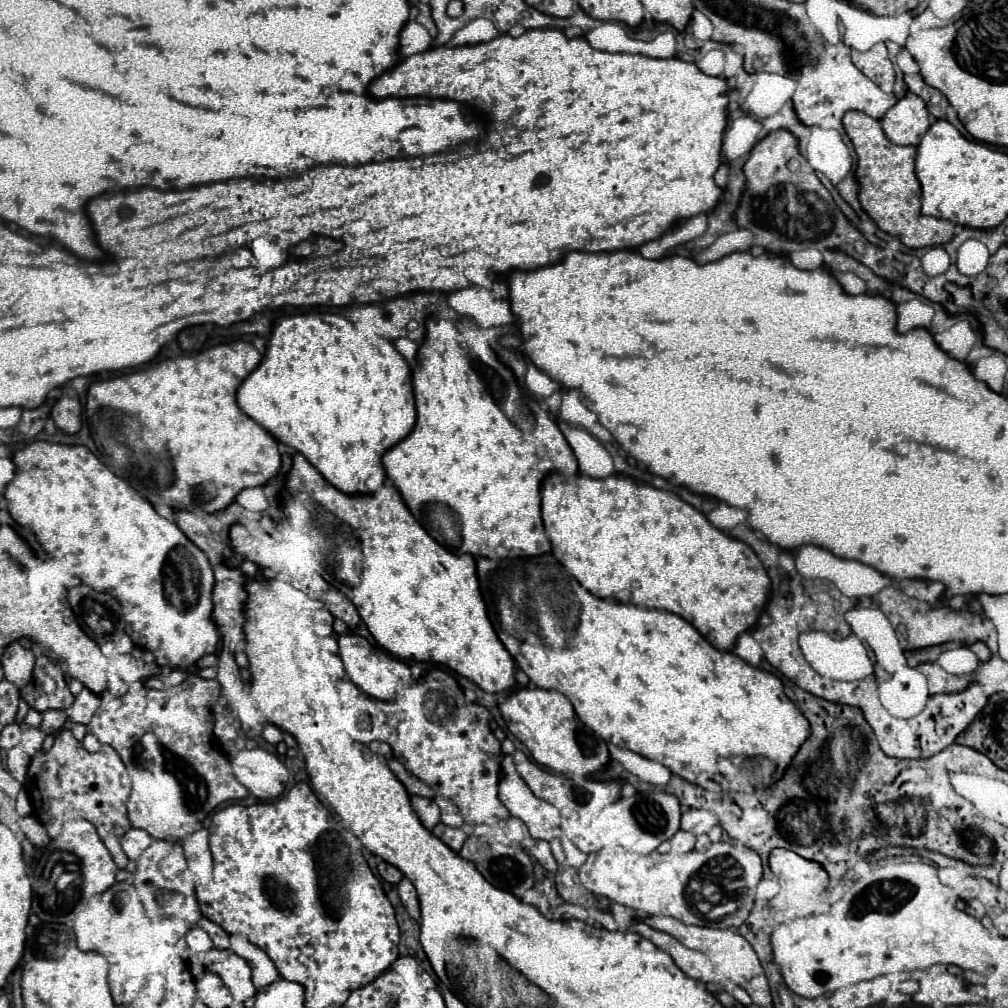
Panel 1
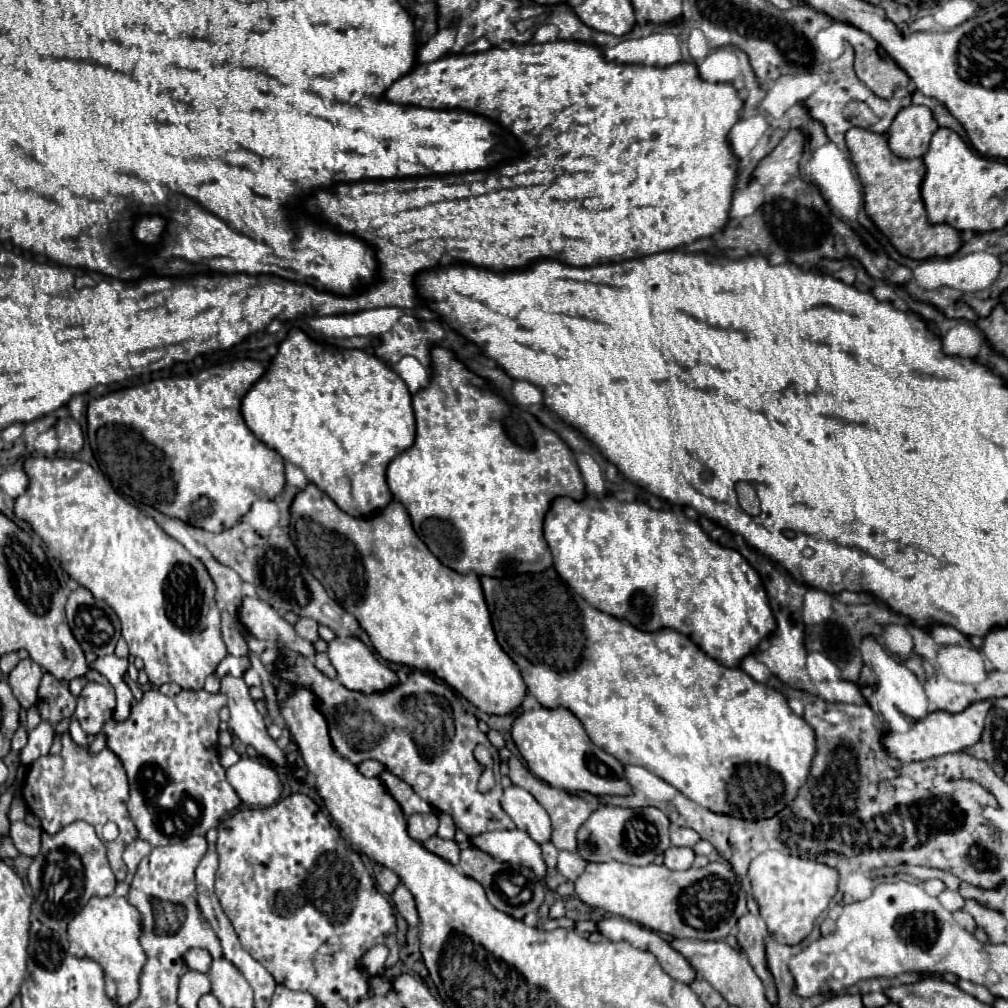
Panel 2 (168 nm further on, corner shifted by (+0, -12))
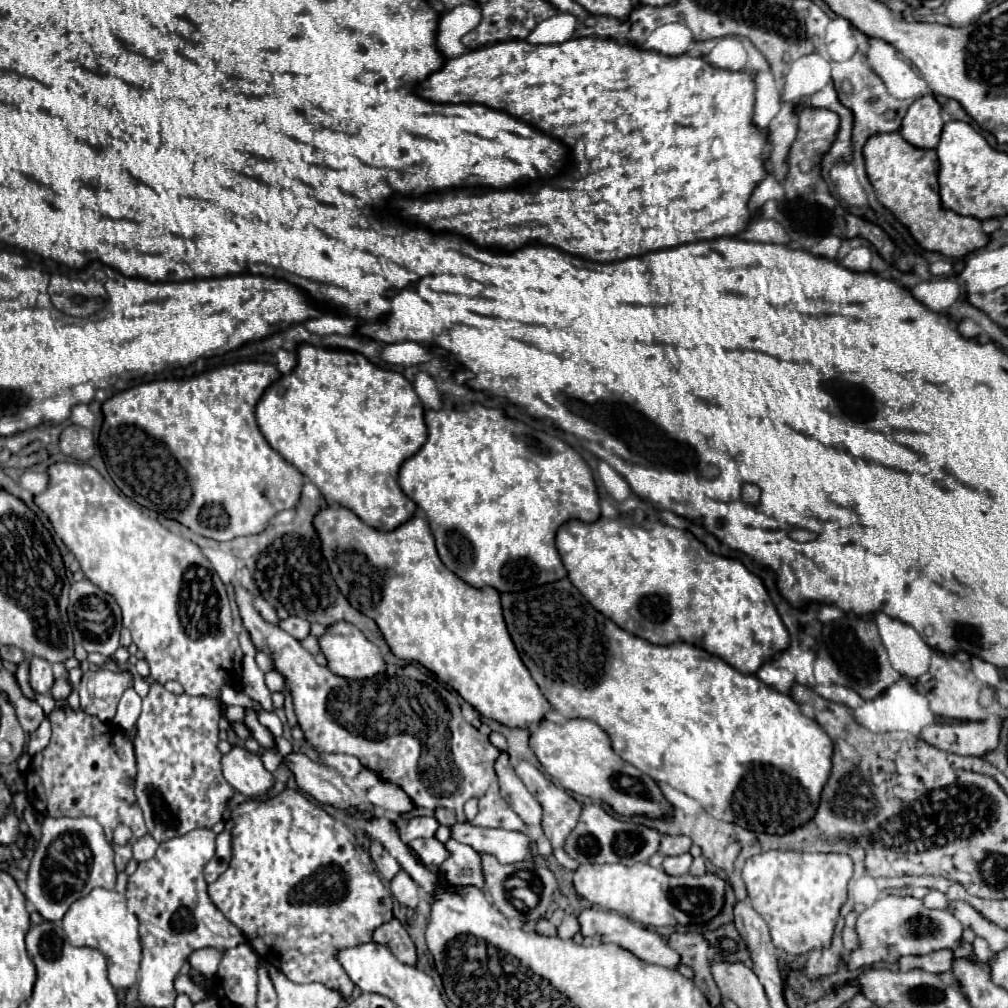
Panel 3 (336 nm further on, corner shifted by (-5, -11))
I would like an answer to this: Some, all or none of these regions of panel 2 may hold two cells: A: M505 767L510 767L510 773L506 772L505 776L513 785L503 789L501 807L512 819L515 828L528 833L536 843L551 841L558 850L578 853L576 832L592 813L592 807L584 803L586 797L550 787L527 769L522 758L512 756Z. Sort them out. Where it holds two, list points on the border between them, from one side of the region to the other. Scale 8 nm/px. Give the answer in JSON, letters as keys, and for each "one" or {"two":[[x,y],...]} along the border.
{"A":{"two":[[513,784],[525,788],[547,812],[551,822],[550,840]]}}

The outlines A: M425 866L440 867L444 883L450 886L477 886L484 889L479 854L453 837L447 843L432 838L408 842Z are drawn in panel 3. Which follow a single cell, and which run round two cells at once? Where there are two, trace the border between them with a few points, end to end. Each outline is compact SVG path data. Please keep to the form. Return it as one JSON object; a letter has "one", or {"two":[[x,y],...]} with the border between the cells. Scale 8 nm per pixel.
{"A":{"two":[[445,843],[444,845],[448,850],[449,856],[441,867]]}}

